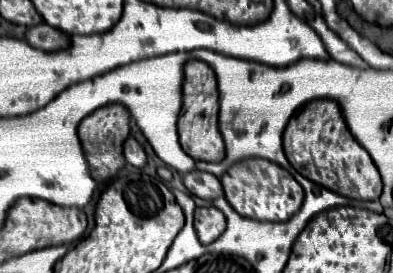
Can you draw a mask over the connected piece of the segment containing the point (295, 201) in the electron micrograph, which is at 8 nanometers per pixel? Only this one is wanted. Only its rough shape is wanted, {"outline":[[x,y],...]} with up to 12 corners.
{"outline":[[264,158],[232,164],[220,178],[238,214],[284,222],[302,186]]}

